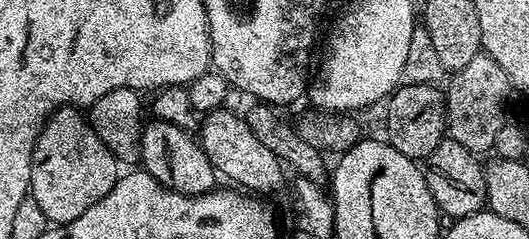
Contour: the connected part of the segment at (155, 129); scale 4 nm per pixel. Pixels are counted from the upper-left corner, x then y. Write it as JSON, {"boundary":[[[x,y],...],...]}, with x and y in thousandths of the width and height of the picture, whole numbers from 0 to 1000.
{"boundary":[[[299,498],[285,506],[284,523],[280,510],[267,544],[265,686],[272,720],[329,808],[350,808],[355,824],[367,824],[378,808],[403,803],[412,770],[414,728],[403,703],[399,665],[391,665],[378,586],[359,544],[342,540],[331,515]]]}

